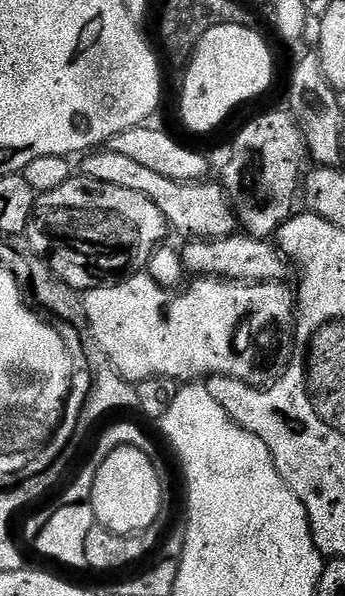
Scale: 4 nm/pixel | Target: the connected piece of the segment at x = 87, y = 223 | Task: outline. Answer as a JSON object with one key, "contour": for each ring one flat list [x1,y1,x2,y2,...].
{"contour":[[71,178,56,190,43,192,35,199,34,209,24,233,30,242,30,251,46,262,68,286,79,290,100,288,117,284,119,280,141,273,146,263,163,243,168,233,164,214,156,202,148,202,144,194,124,190,121,186,108,186,108,182,96,182,85,178]]}

